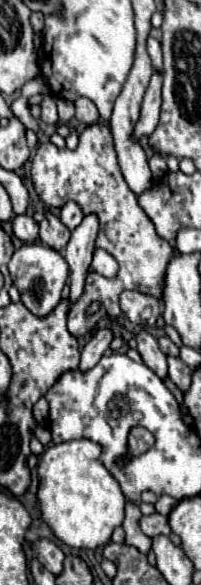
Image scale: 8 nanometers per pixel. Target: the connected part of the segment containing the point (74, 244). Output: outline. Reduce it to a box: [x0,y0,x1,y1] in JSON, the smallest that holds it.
[64,213,98,303]

